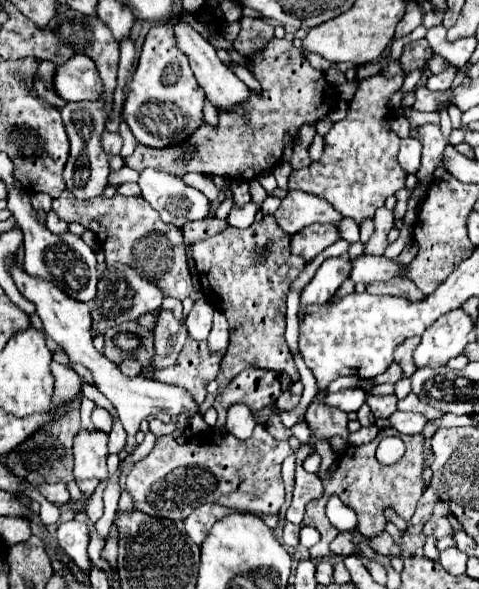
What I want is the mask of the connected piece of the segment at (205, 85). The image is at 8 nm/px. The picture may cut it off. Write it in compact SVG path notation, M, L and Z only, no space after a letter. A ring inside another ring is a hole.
M178 19L174 23L174 35L176 35L176 43L178 43L178 49L188 57L190 61L190 67L196 75L196 81L198 85L204 89L206 97L216 105L216 109L230 109L232 105L238 105L242 101L248 99L250 95L250 89L218 59L216 55L216 49L212 47L212 43L208 39L204 39L190 23L186 23L184 19Z

